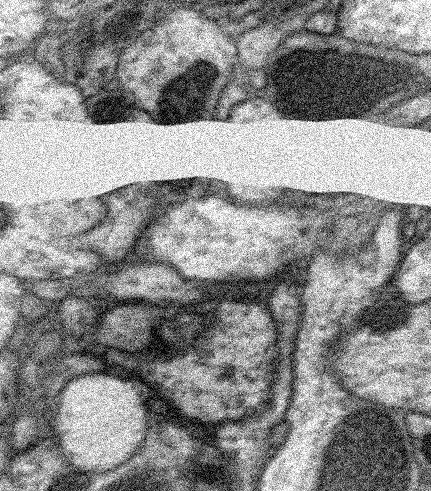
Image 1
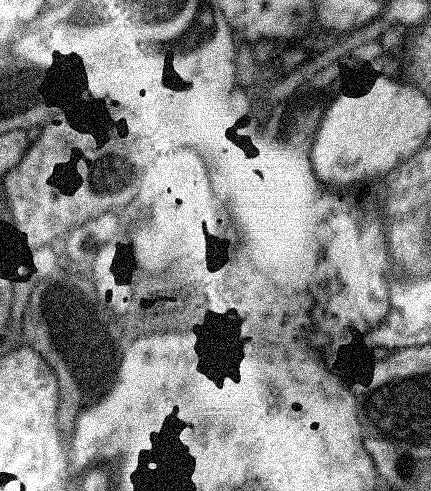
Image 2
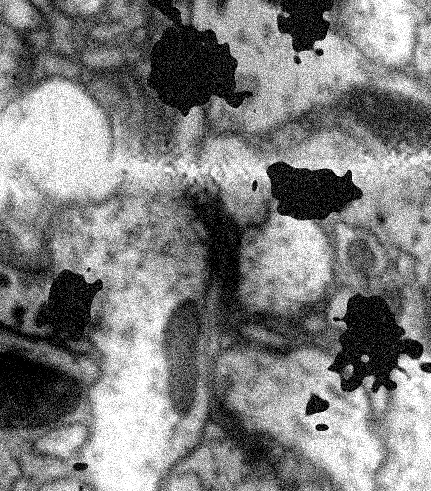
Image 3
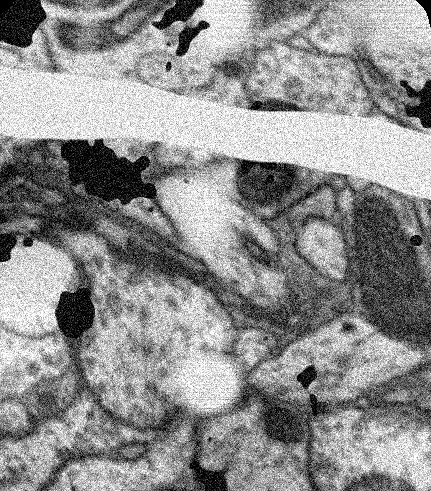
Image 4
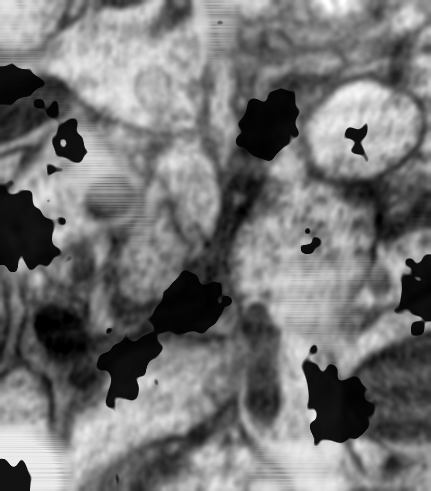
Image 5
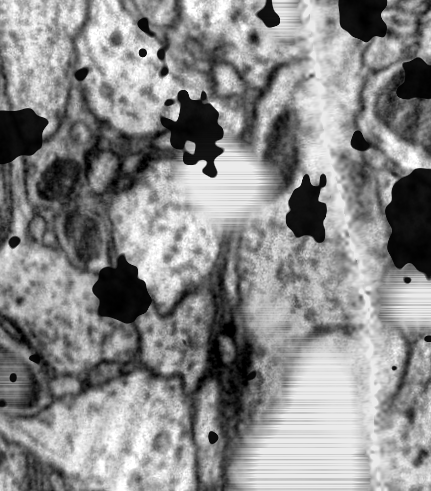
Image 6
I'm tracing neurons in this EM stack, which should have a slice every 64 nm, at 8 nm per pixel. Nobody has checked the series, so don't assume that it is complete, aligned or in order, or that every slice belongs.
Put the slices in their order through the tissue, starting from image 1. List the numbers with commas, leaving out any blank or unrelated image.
1, 4, 2, 5, 3, 6

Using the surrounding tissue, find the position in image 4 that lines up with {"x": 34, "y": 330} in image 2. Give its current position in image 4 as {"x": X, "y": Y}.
{"x": 409, "y": 220}

